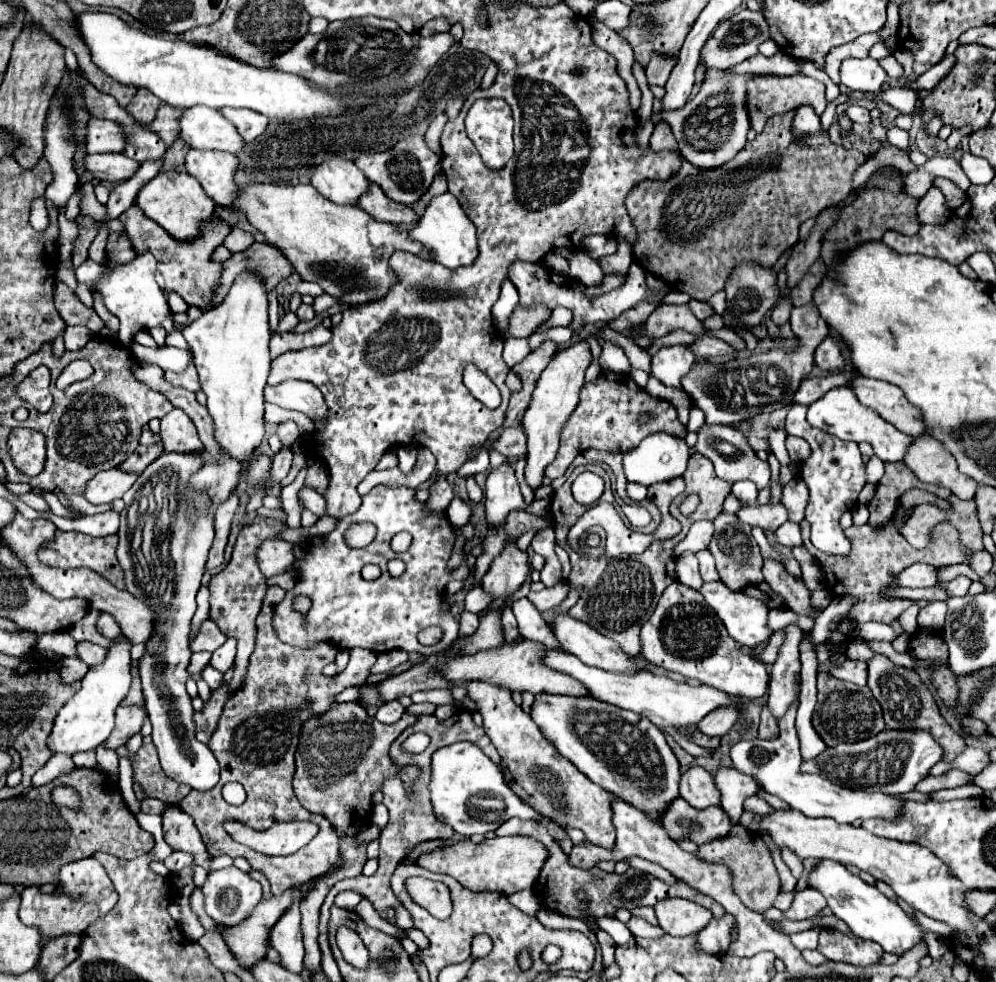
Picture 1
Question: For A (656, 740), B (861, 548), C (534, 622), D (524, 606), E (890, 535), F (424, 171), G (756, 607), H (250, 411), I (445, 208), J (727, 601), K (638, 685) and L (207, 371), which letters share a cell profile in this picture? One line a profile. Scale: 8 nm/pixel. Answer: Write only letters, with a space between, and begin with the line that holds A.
A
B E
C D
F
G J
H L
I
K

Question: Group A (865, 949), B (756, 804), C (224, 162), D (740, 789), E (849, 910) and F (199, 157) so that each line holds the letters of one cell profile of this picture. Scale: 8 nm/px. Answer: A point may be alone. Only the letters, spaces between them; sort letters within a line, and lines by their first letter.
A
B
C F
D
E

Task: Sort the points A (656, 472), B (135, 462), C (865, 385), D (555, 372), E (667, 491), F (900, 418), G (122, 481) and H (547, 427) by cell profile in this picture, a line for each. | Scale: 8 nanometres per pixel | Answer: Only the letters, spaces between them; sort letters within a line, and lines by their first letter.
A
B
C F
D H
E
G

